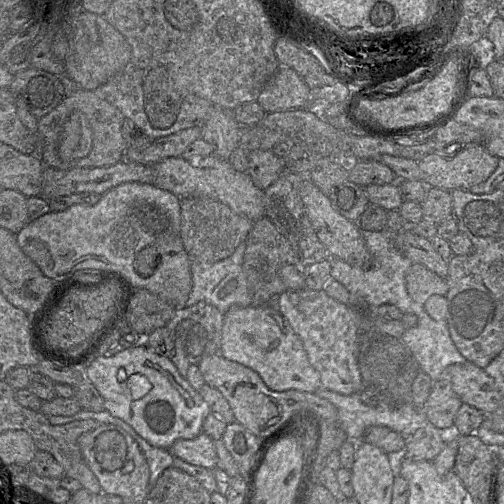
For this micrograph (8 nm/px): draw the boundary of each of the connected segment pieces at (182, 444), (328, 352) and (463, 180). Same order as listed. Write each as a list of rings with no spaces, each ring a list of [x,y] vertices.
[[[201,432],[194,439],[177,439],[169,448],[174,457],[185,462],[213,470],[217,467],[214,442],[206,433]]]
[[[286,290],[279,295],[278,311],[303,343],[308,360],[320,375],[321,387],[343,395],[359,393],[363,380],[357,360],[360,314],[323,290]]]
[[[470,143],[453,157],[431,152],[418,161],[418,166],[427,187],[453,191],[469,190],[486,181],[498,162],[499,158],[491,155],[482,143]]]

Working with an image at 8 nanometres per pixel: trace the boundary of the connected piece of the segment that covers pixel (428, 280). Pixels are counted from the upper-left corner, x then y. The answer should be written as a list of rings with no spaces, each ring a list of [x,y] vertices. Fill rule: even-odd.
[[[413,263],[405,277],[406,289],[413,301],[424,305],[432,295],[446,296],[447,280],[429,270],[423,264]]]

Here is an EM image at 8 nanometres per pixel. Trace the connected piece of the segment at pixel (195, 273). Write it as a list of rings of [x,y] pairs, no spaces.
[[[243,241],[233,254],[224,260],[214,264],[191,262],[192,289],[184,306],[190,307],[199,302],[204,302],[225,314],[232,306],[247,307],[253,305],[253,299],[250,296],[247,279],[243,271],[245,250],[246,241]]]

